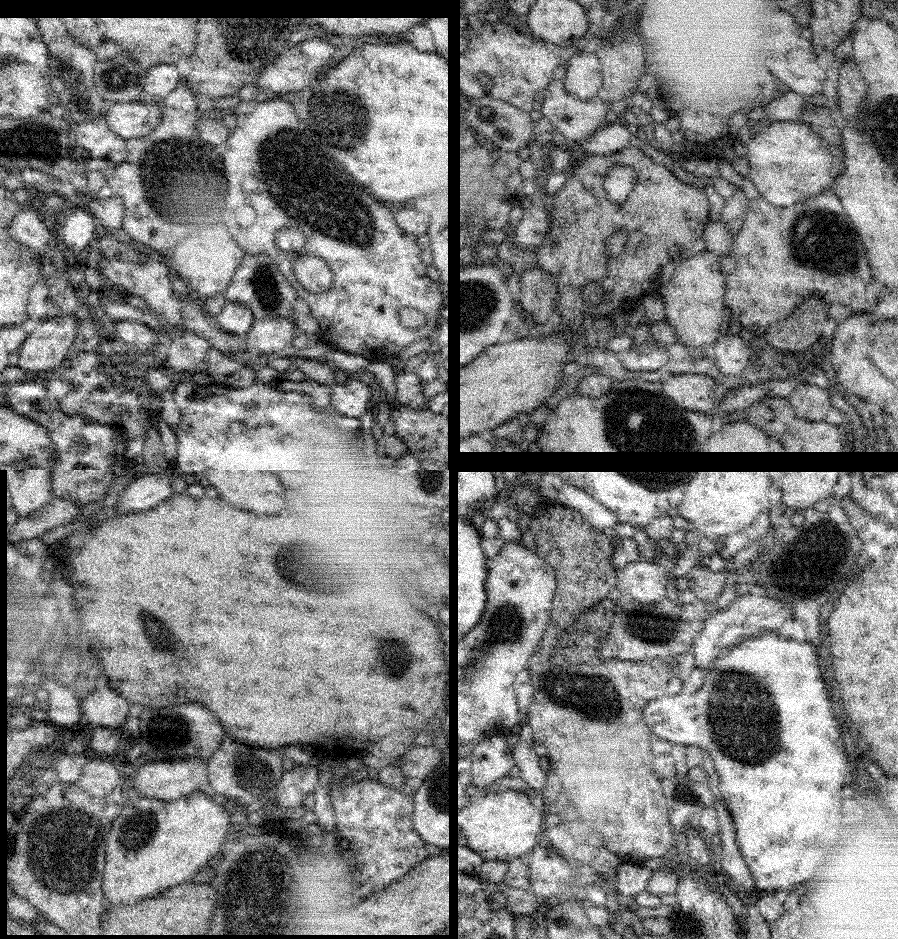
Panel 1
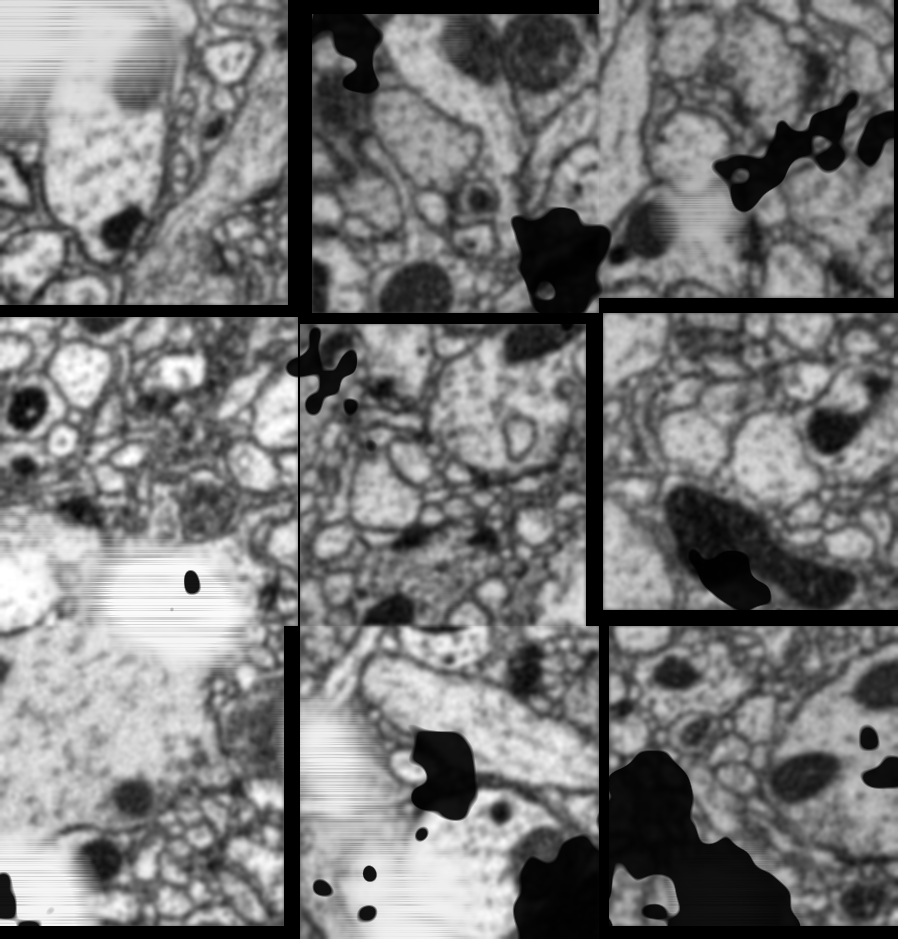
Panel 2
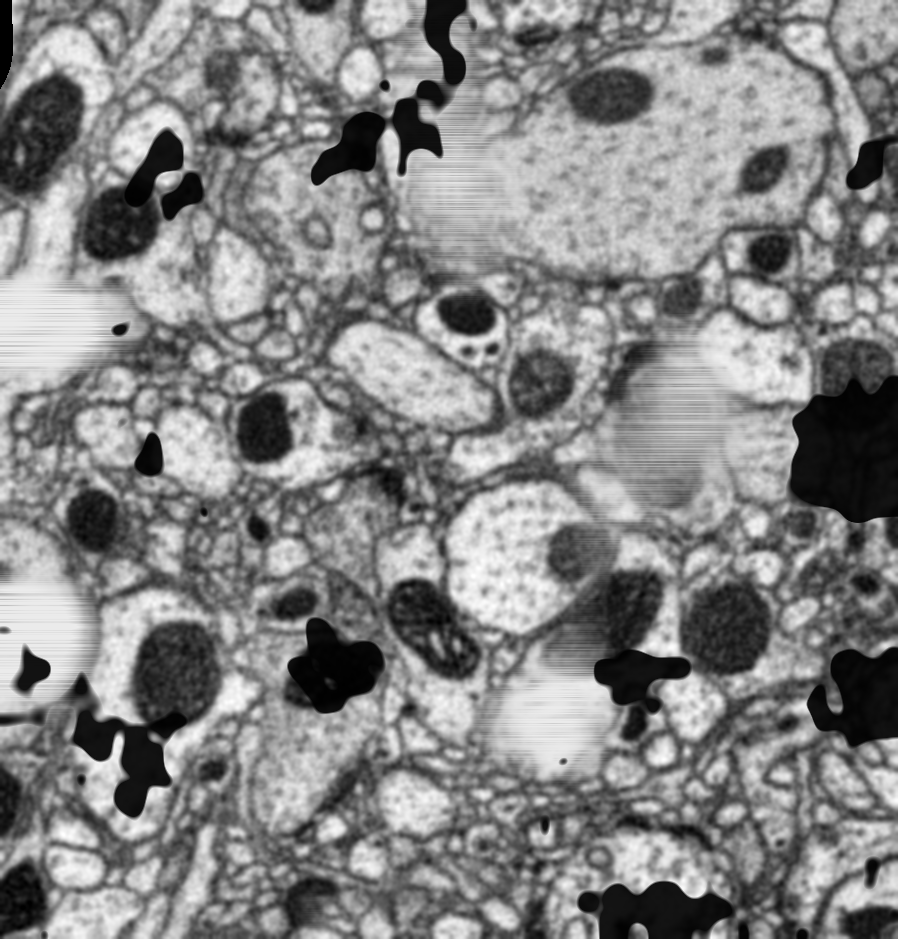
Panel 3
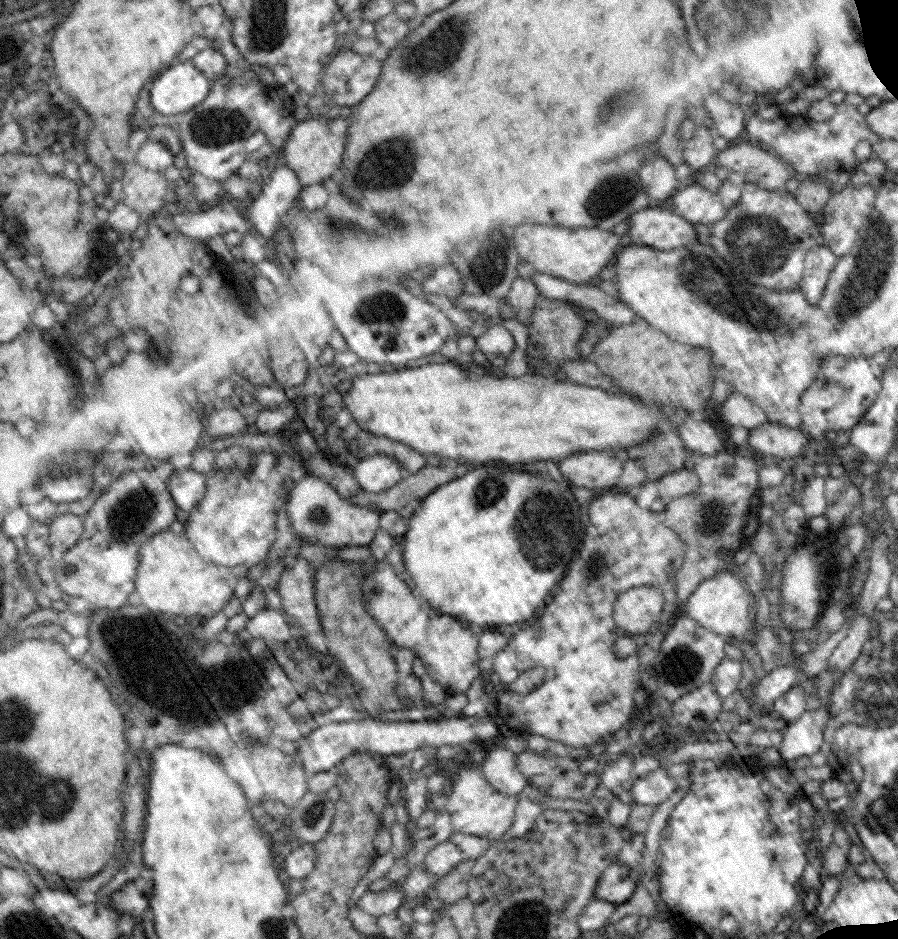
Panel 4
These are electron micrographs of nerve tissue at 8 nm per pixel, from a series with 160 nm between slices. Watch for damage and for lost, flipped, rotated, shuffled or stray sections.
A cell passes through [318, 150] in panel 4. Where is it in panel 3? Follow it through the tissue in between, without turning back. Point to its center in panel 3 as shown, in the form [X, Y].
[502, 92]

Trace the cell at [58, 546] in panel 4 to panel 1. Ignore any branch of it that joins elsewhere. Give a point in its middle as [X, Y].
[811, 404]

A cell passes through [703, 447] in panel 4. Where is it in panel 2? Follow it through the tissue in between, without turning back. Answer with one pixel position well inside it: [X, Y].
[437, 212]

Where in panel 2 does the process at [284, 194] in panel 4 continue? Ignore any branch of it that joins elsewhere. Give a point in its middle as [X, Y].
[729, 747]

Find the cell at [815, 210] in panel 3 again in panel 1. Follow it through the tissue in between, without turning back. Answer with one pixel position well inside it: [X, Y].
[102, 708]

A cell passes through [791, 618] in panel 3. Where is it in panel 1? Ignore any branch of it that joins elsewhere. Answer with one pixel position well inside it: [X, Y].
[93, 136]

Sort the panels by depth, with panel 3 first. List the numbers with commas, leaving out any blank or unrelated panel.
3, 1, 2, 4

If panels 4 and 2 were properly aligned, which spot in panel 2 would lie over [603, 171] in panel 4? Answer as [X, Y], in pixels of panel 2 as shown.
[90, 850]

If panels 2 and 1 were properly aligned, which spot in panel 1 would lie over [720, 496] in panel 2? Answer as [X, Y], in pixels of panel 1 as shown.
[774, 535]

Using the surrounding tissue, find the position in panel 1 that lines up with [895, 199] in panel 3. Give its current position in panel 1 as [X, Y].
[39, 662]

